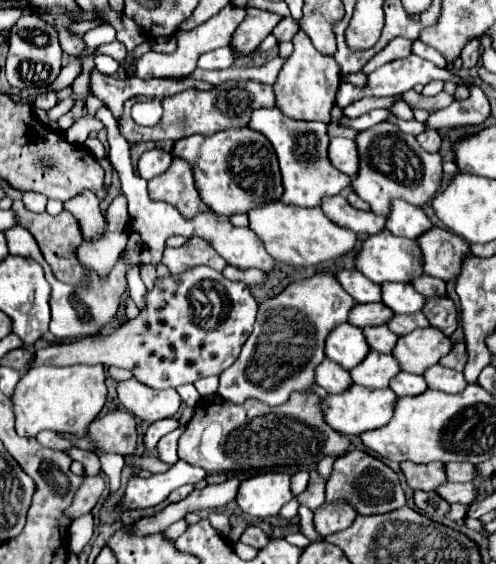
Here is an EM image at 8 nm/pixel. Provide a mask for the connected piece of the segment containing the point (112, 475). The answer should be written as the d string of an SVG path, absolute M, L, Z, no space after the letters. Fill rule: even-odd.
M100 453L98 459L102 461L102 471L104 471L106 477L108 477L110 491L116 493L118 487L120 487L120 471L122 471L124 459L120 459L118 455L106 455L106 453Z

